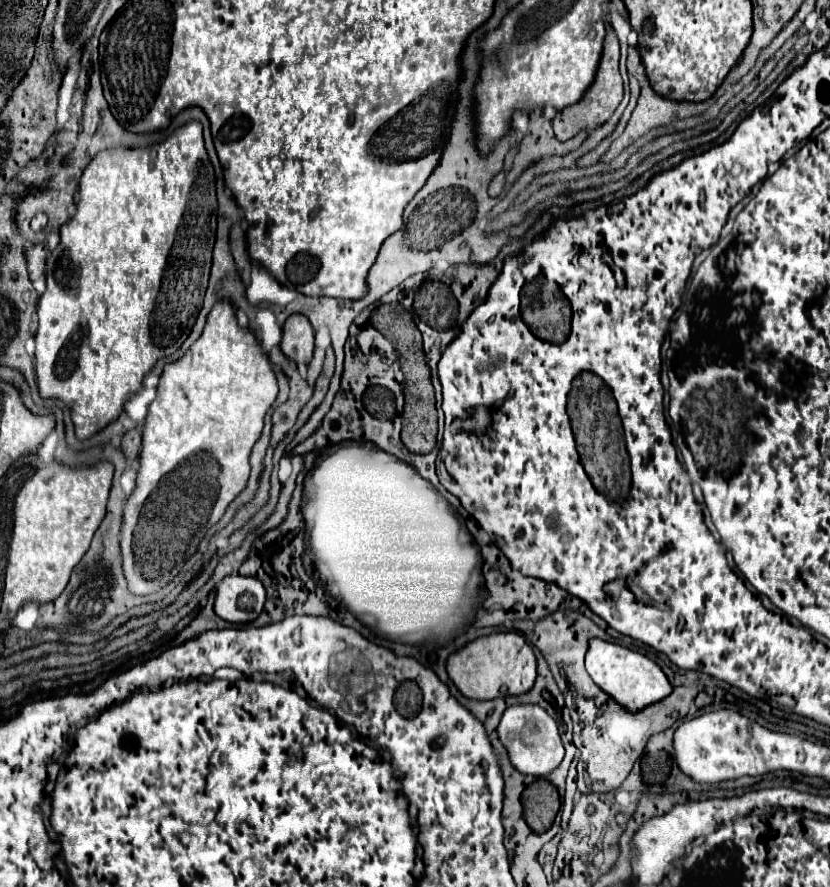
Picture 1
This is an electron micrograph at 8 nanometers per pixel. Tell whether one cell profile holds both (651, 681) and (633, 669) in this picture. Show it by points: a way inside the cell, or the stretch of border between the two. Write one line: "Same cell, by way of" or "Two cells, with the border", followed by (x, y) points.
Same cell, by way of (642, 675)

